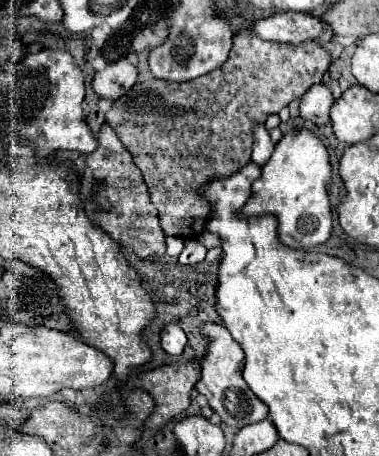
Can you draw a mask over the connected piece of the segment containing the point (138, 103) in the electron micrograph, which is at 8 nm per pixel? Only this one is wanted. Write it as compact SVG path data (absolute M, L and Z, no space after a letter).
M241 29L233 37L233 49L229 59L215 71L201 75L187 83L169 83L149 79L137 83L127 95L117 99L107 113L107 123L113 127L125 149L133 155L135 165L141 169L149 187L153 205L159 211L159 223L165 235L175 237L199 237L209 217L209 203L199 197L199 187L215 177L231 175L237 167L251 161L253 123L263 123L269 113L279 113L291 99L301 97L309 87L321 83L325 71L331 65L329 53L315 41L301 45L269 43L257 39L249 29Z

